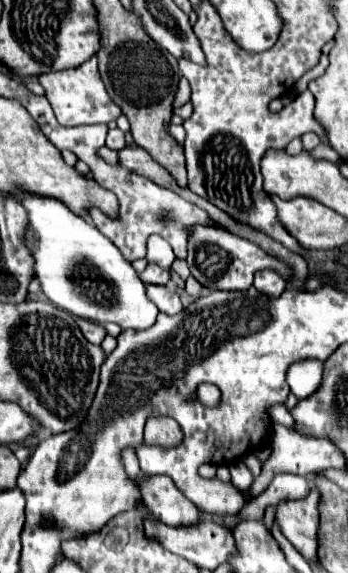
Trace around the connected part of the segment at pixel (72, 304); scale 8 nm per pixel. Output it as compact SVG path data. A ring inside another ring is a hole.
M21 191L19 201L29 215L29 227L25 231L23 241L33 253L35 277L39 279L41 289L51 303L75 317L91 319L99 325L117 323L121 329L147 329L155 323L159 311L157 305L153 305L153 301L149 301L149 297L145 295L145 283L139 281L137 271L121 255L113 241L109 241L91 221L83 219L81 215L75 215L67 205L55 201L53 197L41 197ZM84 262L95 268L103 280L111 282L111 290L115 297L109 307L103 307L102 304L91 300L81 286L69 280L72 279L75 268Z

